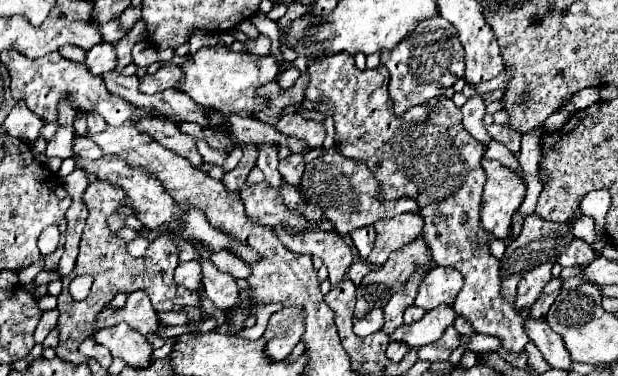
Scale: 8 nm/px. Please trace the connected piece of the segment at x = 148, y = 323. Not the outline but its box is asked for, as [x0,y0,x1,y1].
[96,290,164,336]

